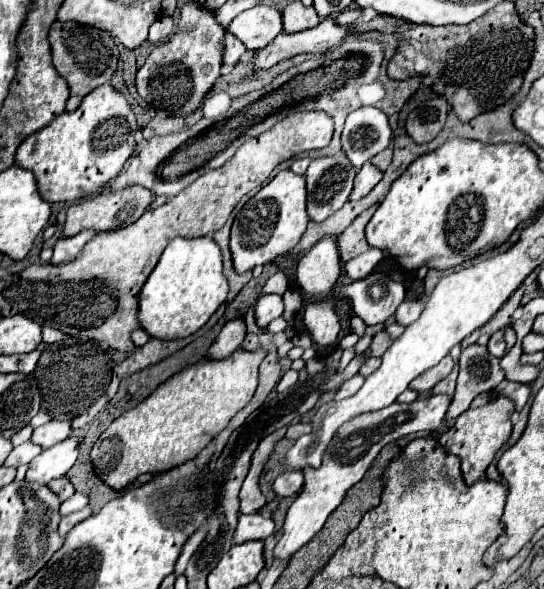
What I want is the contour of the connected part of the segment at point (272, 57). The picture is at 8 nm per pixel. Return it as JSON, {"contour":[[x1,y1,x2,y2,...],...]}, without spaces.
{"contour":[[330,19,320,21,314,29,302,33,280,33,268,47,254,53,254,69,270,69,272,65,303,53,322,54,339,45,352,27,342,27]]}

